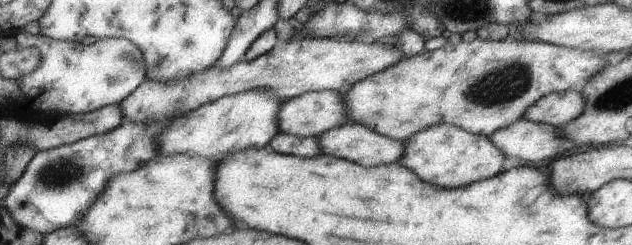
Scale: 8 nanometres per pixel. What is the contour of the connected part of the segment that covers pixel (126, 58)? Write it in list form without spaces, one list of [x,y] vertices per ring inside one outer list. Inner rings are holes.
[[[19,32],[17,50],[37,47],[41,62],[33,72],[18,79],[23,95],[35,95],[35,108],[59,116],[92,113],[110,104],[121,104],[146,79],[146,62],[141,49],[126,38],[99,38],[93,45],[55,40]]]

